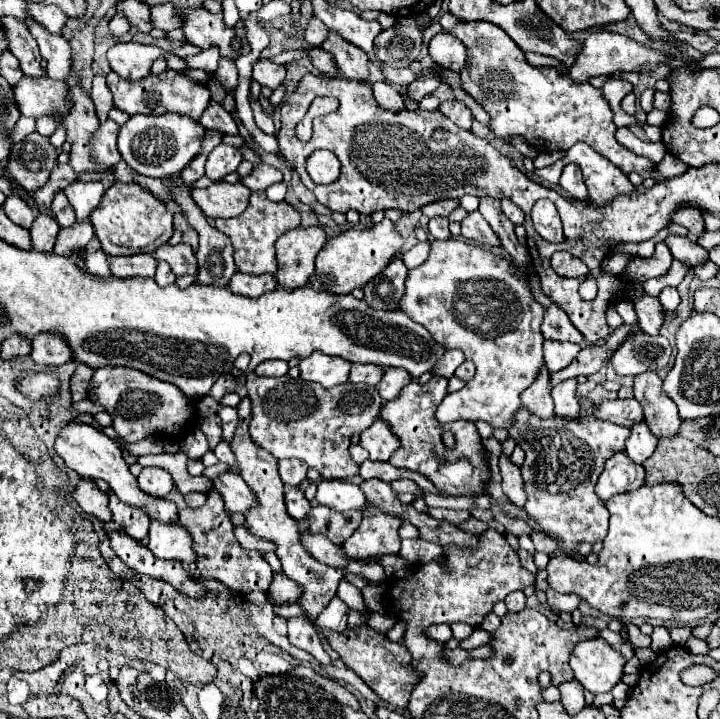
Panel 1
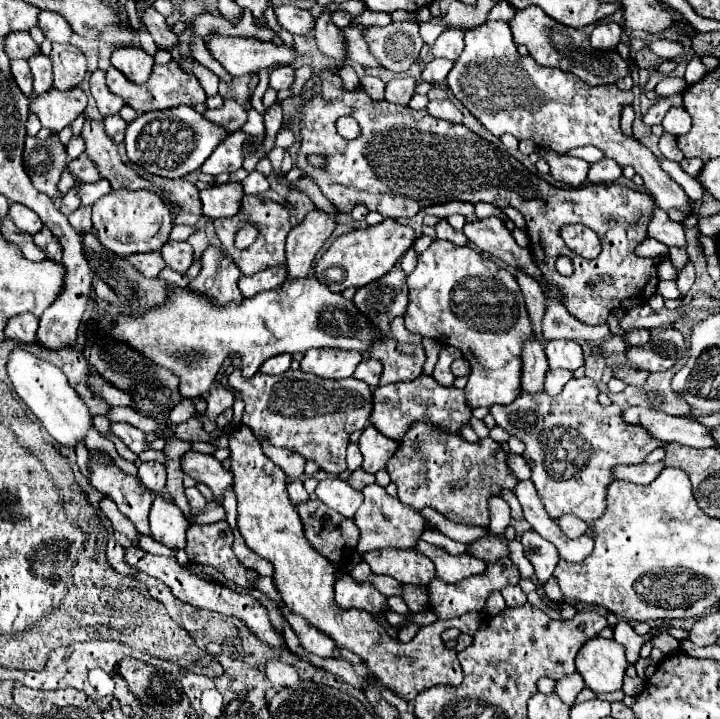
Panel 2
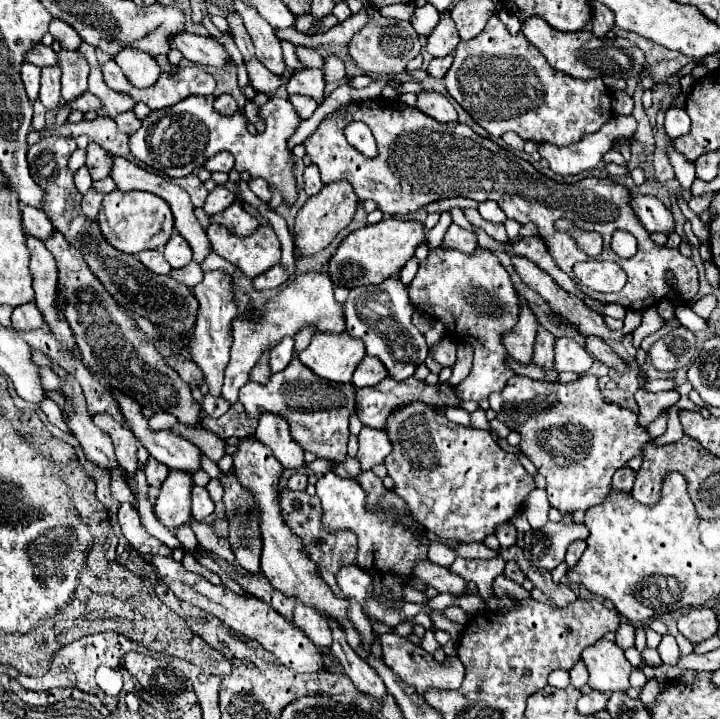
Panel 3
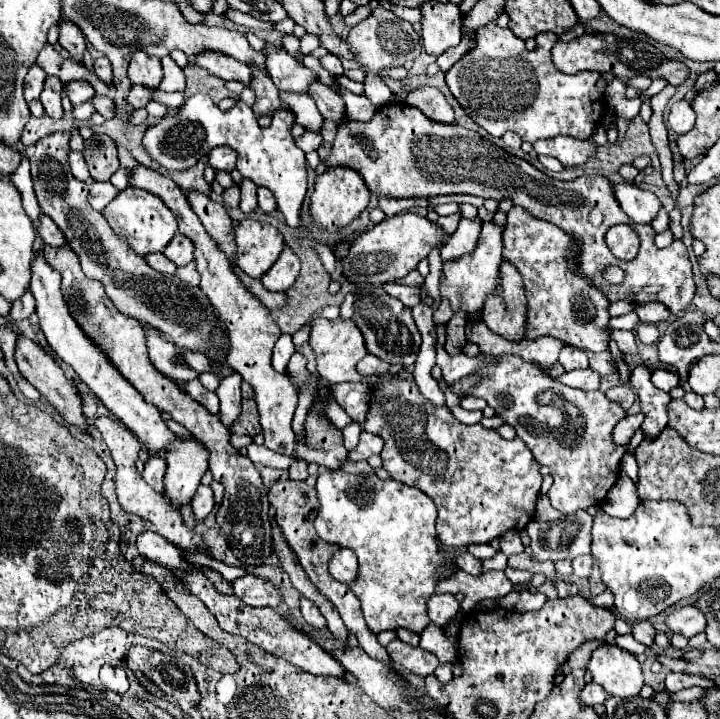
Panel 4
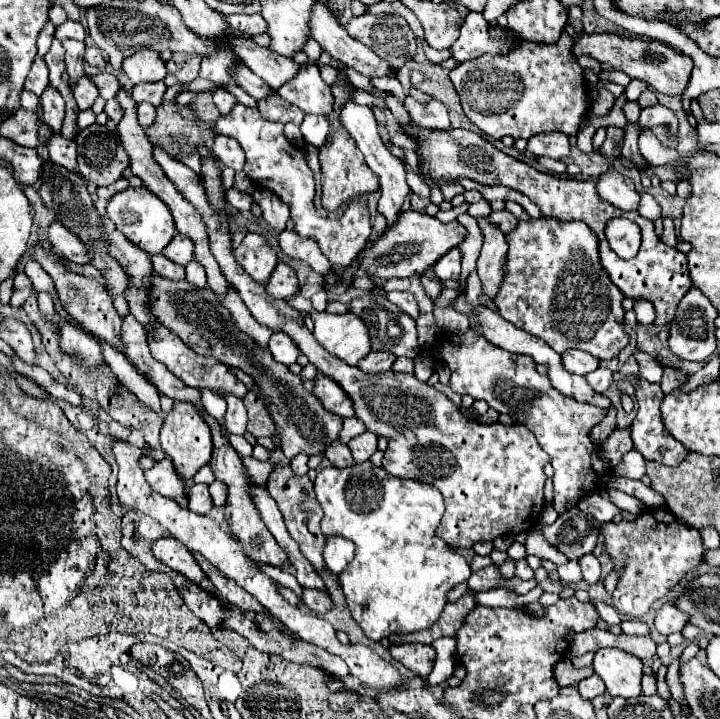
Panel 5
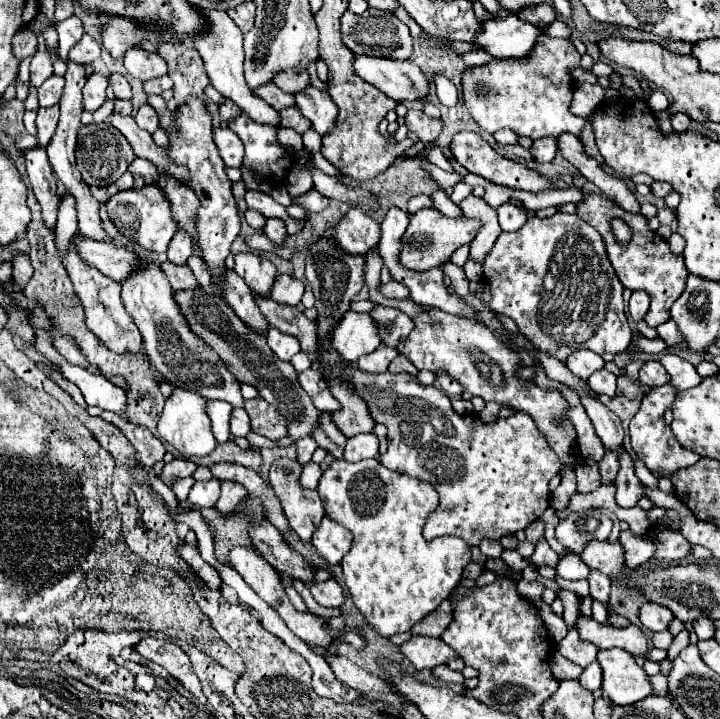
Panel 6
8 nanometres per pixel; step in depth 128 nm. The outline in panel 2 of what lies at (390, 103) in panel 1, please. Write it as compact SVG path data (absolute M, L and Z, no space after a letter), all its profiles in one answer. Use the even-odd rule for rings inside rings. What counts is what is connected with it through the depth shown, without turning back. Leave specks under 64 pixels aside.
M366 76L360 80L360 84L366 88L366 92L370 94L372 100L384 100L384 92L386 92L386 84L380 78L374 76Z

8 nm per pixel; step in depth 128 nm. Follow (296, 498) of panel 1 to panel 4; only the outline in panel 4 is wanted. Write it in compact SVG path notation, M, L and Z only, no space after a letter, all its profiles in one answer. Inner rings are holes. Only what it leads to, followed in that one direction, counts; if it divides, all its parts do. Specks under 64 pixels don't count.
M298 460L290 466L288 474L290 474L290 480L306 480L308 478L308 464L304 460Z

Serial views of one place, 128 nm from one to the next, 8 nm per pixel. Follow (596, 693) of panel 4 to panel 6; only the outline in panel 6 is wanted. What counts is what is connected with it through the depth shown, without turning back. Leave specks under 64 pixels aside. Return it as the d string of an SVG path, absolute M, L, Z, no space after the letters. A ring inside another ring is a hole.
M592 662L588 668L584 668L584 672L582 672L582 676L580 676L578 682L588 692L598 690L602 686L602 668L598 666L598 662Z

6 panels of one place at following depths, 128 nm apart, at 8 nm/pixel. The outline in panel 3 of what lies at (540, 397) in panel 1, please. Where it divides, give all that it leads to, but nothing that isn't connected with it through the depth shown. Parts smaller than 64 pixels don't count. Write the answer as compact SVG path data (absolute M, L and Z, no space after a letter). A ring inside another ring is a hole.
M520 298L520 302L522 302L522 306L520 306L518 324L514 326L512 332L504 334L504 346L518 364L530 366L532 356L534 356L534 340L536 340L538 322L536 322L536 316L530 310L528 302L522 298Z

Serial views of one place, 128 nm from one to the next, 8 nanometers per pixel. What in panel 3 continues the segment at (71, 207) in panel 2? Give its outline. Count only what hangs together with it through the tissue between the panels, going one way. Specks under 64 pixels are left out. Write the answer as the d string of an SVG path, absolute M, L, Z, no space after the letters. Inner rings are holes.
M82 166L82 168L74 174L74 184L76 184L76 190L82 192L82 196L84 196L84 192L90 190L90 186L92 186L92 178L90 178L86 166Z

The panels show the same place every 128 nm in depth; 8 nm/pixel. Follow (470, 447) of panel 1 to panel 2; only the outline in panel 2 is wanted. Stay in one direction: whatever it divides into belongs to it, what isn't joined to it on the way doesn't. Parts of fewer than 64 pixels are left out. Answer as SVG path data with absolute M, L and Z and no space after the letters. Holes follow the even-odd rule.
M420 374L412 382L400 382L400 384L388 384L382 388L374 388L374 410L370 416L370 422L392 440L402 440L404 432L408 432L410 424L416 420L424 420L430 424L436 424L444 428L446 432L460 434L462 426L470 424L472 412L468 410L464 402L464 392L454 386L442 386L432 376Z

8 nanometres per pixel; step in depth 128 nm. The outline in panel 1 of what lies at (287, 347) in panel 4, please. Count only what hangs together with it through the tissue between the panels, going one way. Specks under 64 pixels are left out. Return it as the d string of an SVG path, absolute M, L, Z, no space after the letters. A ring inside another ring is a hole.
M266 360L254 370L258 376L284 376L288 374L288 362L284 360Z

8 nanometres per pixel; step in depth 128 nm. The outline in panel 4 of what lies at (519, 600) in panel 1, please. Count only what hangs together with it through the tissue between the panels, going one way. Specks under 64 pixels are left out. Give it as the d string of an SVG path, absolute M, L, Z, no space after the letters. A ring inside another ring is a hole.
M458 570L452 578L436 584L436 594L464 594L464 612L472 610L472 604L478 604L488 598L500 598L512 592L512 582L504 572L486 572L482 576L470 576L464 570Z

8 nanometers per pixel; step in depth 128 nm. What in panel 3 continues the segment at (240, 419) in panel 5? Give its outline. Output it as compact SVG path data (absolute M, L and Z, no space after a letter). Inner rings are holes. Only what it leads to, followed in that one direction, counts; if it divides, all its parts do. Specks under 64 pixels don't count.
M308 272L308 274L296 276L276 296L268 298L260 310L252 310L244 316L234 318L234 324L232 324L233 343L230 361L224 373L222 396L230 404L238 402L238 390L249 381L249 370L260 360L260 356L264 352L268 352L272 346L276 346L284 336L296 338L296 334L306 326L312 326L314 332L336 332L336 334L346 332L346 328L344 328L344 304L336 302L334 286L332 286L332 280L328 274Z

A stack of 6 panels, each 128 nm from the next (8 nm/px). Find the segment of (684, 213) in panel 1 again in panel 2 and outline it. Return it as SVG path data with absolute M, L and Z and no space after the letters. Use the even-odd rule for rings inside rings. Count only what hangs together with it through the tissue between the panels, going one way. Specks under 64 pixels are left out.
M484 22L472 30L466 30L464 36L466 48L460 54L460 58L456 60L454 68L450 70L450 78L446 78L446 82L450 84L452 94L494 134L494 136L502 136L502 134L512 134L518 140L528 140L532 138L540 148L548 148L554 152L568 152L570 148L576 146L596 146L604 152L606 158L616 160L622 168L624 166L632 166L636 170L636 174L640 174L646 182L646 190L654 196L656 206L664 208L666 212L676 208L682 212L690 212L692 204L690 198L686 196L686 192L682 190L680 184L676 184L660 166L656 156L642 146L640 142L636 142L634 138L624 138L624 134L620 132L620 114L624 106L632 106L634 102L634 94L630 90L620 90L616 84L608 84L608 86L588 86L586 82L582 82L578 76L574 76L572 72L564 72L558 68L546 68L534 62L532 56L520 56L516 50L516 44L512 40L512 32L508 22Z

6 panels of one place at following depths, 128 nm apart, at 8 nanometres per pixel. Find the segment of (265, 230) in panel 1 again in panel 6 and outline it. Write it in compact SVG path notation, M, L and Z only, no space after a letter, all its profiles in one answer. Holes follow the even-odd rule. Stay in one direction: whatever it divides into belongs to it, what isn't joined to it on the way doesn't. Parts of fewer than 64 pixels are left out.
M238 252L234 272L256 292L266 296L276 280L276 266L258 254L252 252Z

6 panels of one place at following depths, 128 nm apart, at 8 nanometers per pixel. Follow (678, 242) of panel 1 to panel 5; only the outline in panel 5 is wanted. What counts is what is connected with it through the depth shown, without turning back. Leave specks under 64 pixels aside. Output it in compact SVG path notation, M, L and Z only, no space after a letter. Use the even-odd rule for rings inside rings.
M610 168L606 174L600 176L600 180L596 182L598 194L602 200L610 202L612 206L630 212L630 210L638 210L640 206L640 194L634 188L634 182L622 174L618 174L614 168Z

